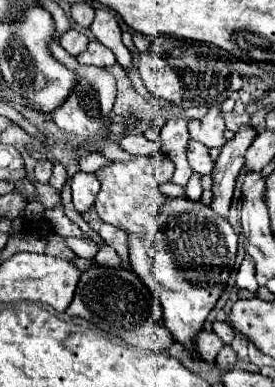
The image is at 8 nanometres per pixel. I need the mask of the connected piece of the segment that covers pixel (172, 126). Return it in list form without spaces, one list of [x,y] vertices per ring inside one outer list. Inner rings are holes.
[[[169,118],[161,130],[161,150],[175,162],[173,183],[181,184],[181,186],[185,186],[189,181],[189,176],[193,174],[185,156],[185,148],[189,142],[187,124],[189,122],[185,118]]]

